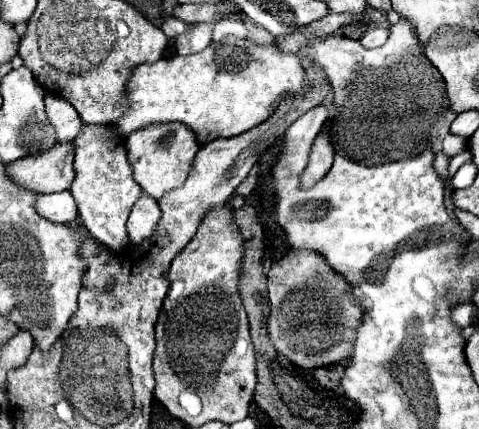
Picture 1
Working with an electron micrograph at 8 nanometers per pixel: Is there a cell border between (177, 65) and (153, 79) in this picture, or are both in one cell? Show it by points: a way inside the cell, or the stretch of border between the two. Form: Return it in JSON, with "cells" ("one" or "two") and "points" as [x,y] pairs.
{"cells":"one","points":[[165,75]]}

